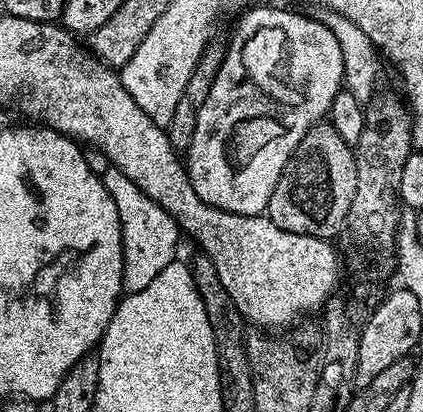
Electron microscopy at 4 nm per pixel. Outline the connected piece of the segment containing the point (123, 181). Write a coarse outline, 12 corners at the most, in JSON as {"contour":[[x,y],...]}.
{"contour":[[123,171],[101,178],[121,221],[123,290],[176,260],[179,226]]}

